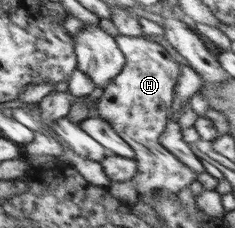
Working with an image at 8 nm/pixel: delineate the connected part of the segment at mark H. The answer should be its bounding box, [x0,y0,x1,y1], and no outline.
[96,35,196,205]

